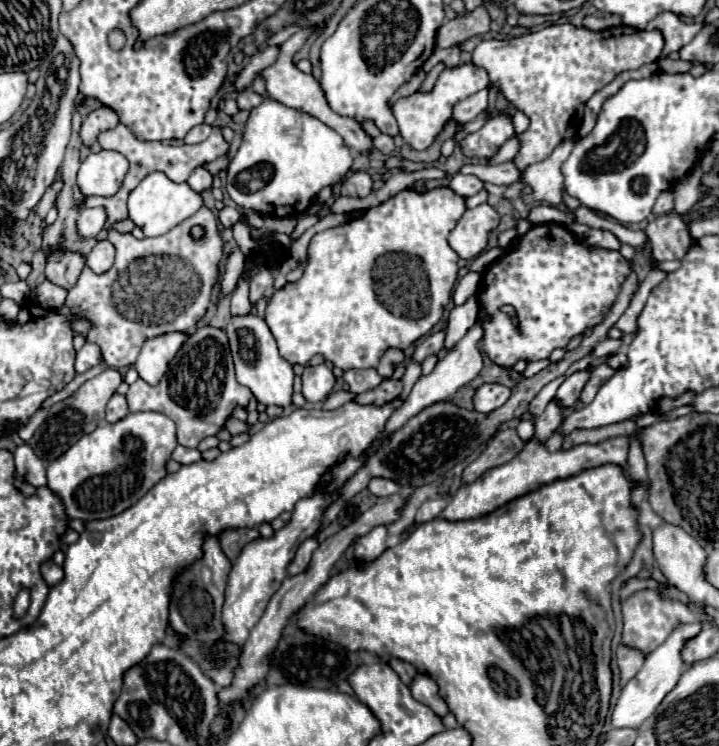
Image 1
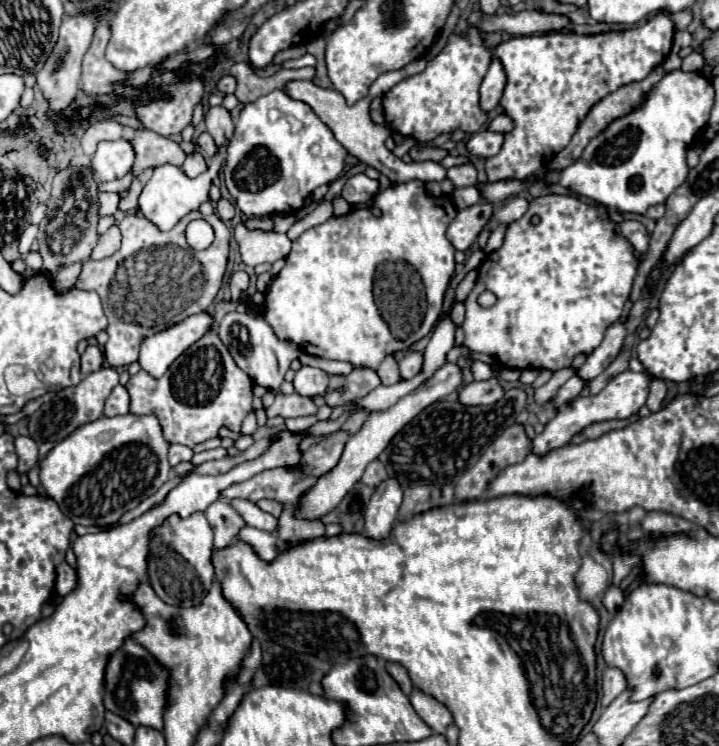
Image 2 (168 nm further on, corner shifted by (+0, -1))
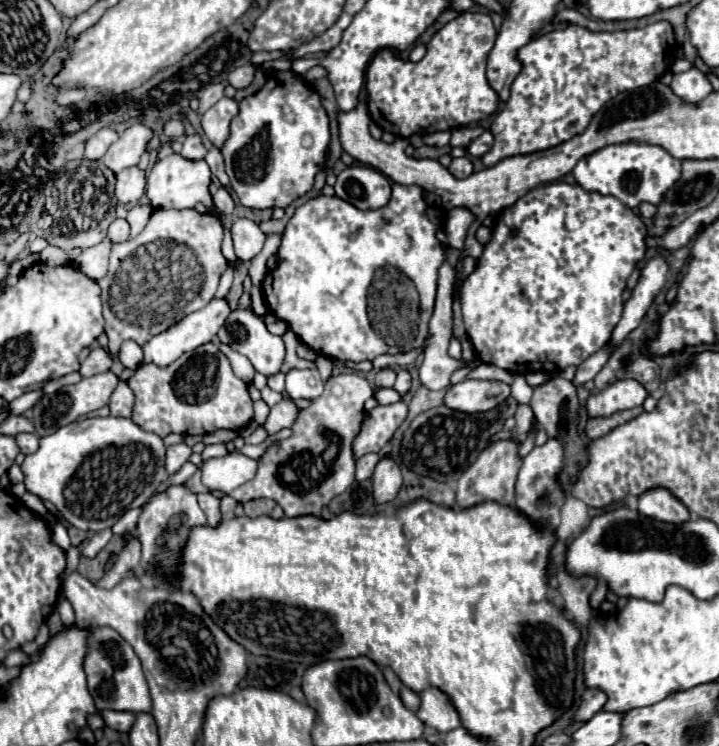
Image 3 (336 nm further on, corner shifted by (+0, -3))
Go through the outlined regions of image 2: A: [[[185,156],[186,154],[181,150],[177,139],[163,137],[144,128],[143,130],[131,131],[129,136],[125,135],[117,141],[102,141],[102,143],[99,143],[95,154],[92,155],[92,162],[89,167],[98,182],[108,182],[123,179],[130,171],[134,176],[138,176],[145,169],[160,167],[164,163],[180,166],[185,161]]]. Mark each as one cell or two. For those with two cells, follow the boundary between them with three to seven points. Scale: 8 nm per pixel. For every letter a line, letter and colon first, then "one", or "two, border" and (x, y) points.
A: two, border (129, 136), (135, 156), (131, 168), (132, 171)

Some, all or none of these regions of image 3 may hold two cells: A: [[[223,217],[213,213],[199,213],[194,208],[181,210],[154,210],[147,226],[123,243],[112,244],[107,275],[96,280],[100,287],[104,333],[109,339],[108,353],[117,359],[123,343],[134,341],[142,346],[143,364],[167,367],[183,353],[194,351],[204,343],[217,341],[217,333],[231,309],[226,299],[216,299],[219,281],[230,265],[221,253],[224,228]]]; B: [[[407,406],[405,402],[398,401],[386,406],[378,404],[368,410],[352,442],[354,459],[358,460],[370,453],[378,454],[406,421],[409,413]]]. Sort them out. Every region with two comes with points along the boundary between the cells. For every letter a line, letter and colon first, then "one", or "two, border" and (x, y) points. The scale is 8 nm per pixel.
A: two, border (214, 298), (201, 308), (186, 314), (163, 331), (154, 334), (142, 346)
B: one

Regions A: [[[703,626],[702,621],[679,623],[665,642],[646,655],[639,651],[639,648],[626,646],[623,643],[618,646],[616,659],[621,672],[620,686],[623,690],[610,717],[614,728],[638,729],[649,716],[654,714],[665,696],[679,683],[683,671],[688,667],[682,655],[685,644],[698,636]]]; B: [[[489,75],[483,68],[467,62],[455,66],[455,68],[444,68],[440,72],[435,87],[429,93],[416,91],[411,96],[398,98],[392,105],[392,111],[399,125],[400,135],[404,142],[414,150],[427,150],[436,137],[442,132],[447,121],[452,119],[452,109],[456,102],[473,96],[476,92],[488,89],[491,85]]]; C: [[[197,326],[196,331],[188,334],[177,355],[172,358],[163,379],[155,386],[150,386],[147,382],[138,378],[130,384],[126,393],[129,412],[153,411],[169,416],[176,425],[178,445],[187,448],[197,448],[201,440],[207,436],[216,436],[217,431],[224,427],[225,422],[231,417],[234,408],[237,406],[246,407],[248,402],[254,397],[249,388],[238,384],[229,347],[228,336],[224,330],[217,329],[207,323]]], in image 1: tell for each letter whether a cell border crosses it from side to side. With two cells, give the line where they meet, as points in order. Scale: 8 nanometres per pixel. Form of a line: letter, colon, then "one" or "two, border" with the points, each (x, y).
A: two, border (646, 655), (642, 665), (623, 687)
B: one
C: one

